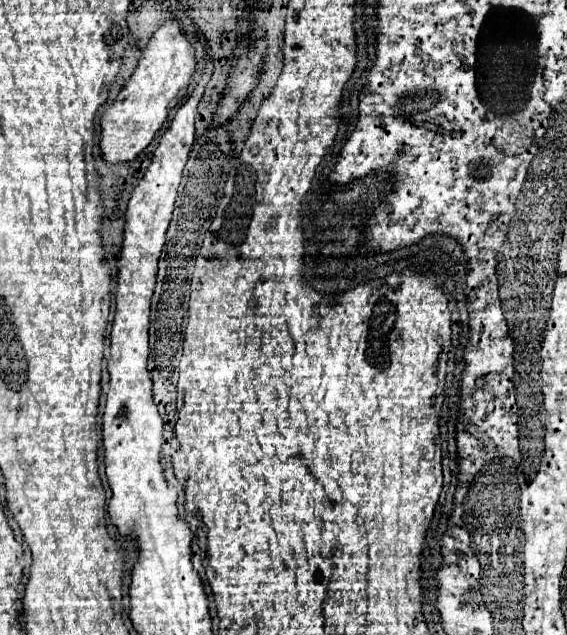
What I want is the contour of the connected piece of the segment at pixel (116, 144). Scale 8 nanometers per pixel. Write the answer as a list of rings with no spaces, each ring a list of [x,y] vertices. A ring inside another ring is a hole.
[[[166,20],[160,30],[154,32],[148,46],[138,60],[138,66],[130,80],[122,86],[116,100],[100,118],[100,154],[108,164],[120,164],[134,160],[156,136],[168,114],[186,96],[196,72],[194,48],[182,34],[178,20]]]

